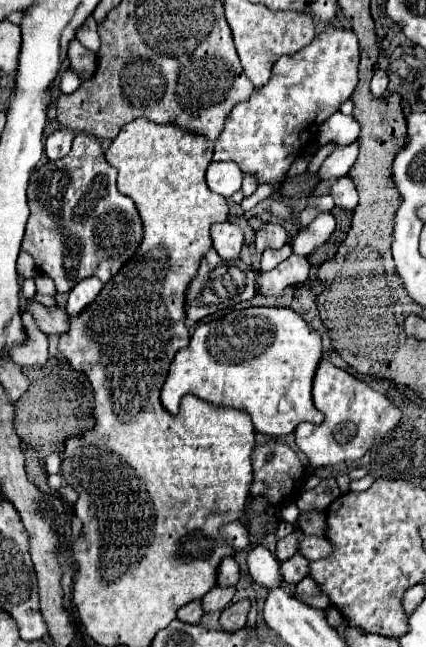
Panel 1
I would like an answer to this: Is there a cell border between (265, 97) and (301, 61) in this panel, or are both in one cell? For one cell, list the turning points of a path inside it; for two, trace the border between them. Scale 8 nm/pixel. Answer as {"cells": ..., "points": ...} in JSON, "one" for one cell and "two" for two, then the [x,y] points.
{"cells":"one","points":[[287,81]]}

